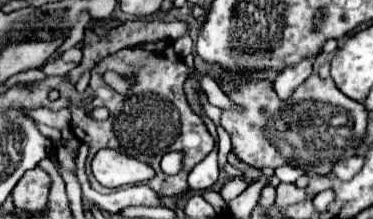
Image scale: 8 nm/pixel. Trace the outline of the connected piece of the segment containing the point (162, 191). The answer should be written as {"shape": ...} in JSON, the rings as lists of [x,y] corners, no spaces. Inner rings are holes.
{"shape":[[[171,41],[141,43],[141,45],[135,45],[131,49],[121,49],[121,51],[113,53],[113,55],[101,59],[93,67],[91,83],[89,83],[87,91],[83,93],[83,97],[95,95],[95,99],[91,103],[71,101],[75,89],[67,81],[67,77],[63,75],[63,77],[47,77],[43,81],[35,81],[33,83],[35,89],[31,91],[31,97],[23,99],[23,107],[27,107],[27,109],[37,109],[37,107],[61,109],[61,107],[69,107],[71,115],[73,115],[71,131],[79,141],[89,145],[89,155],[91,157],[99,149],[115,149],[119,153],[135,153],[141,161],[155,167],[157,175],[155,175],[155,179],[147,181],[147,185],[159,197],[173,197],[173,195],[181,197],[183,193],[189,191],[189,185],[187,185],[189,171],[197,163],[201,163],[211,153],[211,149],[215,147],[215,139],[211,137],[211,133],[207,131],[203,121],[187,105],[187,99],[185,99],[185,93],[183,93],[185,79],[187,79],[187,65],[173,51]],[[105,71],[127,71],[127,73],[135,71],[135,73],[139,73],[139,81],[127,95],[119,95],[115,89],[111,89],[103,81]],[[47,89],[61,89],[63,97],[57,99],[57,101],[49,101],[47,99]],[[103,105],[111,113],[109,119],[97,121],[97,119],[89,117],[89,113],[95,107],[103,107]],[[175,149],[185,151],[183,169],[177,175],[165,175],[159,167],[159,159],[161,159],[163,153],[175,151]]]}

